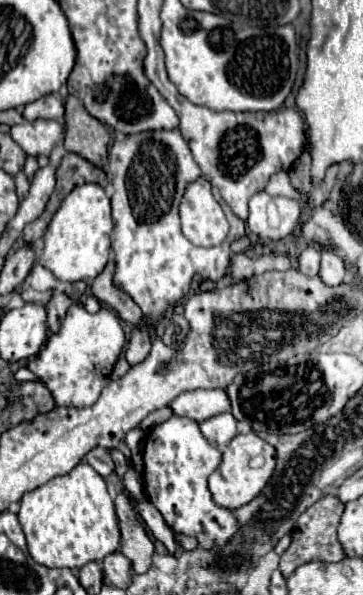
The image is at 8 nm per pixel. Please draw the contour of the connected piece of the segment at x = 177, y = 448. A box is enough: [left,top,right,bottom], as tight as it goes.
[142,416,238,550]

